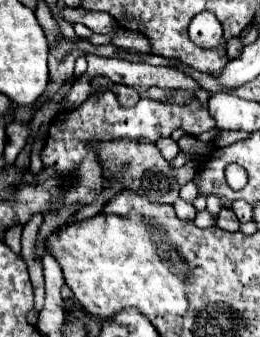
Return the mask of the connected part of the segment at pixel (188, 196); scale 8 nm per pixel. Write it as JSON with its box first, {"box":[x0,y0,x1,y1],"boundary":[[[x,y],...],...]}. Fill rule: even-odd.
{"box":[179,180,198,203],"boundary":[[[194,180],[189,181],[180,189],[179,197],[186,202],[192,203],[198,196],[198,186]]]}

